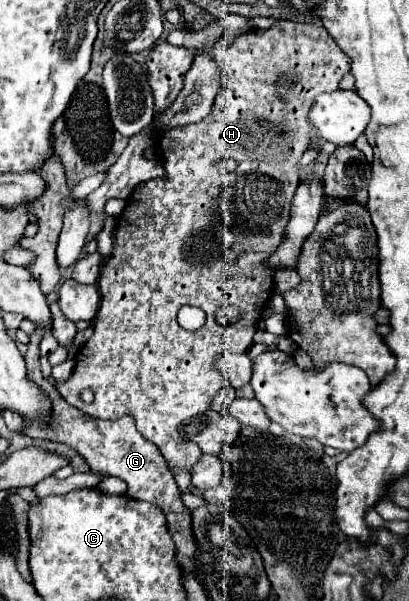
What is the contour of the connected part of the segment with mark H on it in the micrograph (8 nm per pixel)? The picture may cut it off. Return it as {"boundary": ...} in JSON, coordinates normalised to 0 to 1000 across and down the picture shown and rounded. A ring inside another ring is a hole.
{"boundary":[[[689,33],[689,37],[675,37],[665,47],[655,50],[616,50],[616,57],[592,57],[582,63],[572,63],[567,70],[557,67],[543,67],[533,70],[523,80],[504,83],[504,90],[513,97],[523,97],[538,110],[538,126],[543,126],[543,143],[528,156],[528,170],[518,176],[518,186],[479,203],[479,206],[460,206],[460,210],[430,210],[430,213],[406,213],[396,220],[381,223],[377,230],[377,240],[381,240],[381,250],[386,250],[386,260],[406,280],[406,290],[411,296],[372,296],[372,300],[357,300],[347,306],[337,306],[328,313],[328,319],[318,323],[313,329],[313,339],[303,346],[303,353],[284,363],[284,379],[279,379],[279,413],[274,413],[274,423],[269,429],[254,436],[249,443],[249,453],[244,453],[244,463],[240,463],[240,483],[244,483],[244,512],[240,512],[240,522],[235,522],[235,532],[230,532],[230,556],[225,562],[196,579],[196,586],[186,589],[186,609],[181,609],[181,619],[176,626],[156,636],[156,639],[137,639],[147,659],[181,679],[200,682],[205,689],[215,692],[230,692],[230,696],[298,696],[298,692],[328,692],[333,699],[333,712],[337,719],[377,735],[396,759],[406,762],[406,769],[416,775],[440,775],[450,782],[469,782],[469,772],[489,762],[489,749],[479,739],[440,729],[440,719],[435,719],[435,709],[450,702],[450,696],[469,696],[489,686],[504,686],[509,676],[513,676],[513,666],[528,659],[528,652],[553,639],[553,629],[543,622],[533,622],[523,616],[523,596],[533,589],[548,589],[548,586],[567,586],[567,589],[587,589],[587,586],[601,586],[611,576],[616,576],[616,559],[626,552],[626,536],[631,529],[641,526],[660,493],[665,493],[665,479],[670,479],[670,449],[650,449],[650,429],[660,429],[660,423],[670,423],[670,416],[685,409],[694,389],[699,389],[699,373],[704,373],[704,359],[709,359],[709,336],[719,329],[719,319],[724,319],[724,309],[733,303],[733,286],[729,286],[729,266],[733,260],[743,256],[743,250],[753,246],[758,240],[758,223],[773,223],[768,213],[758,210],[753,203],[753,183],[763,180],[768,173],[768,163],[787,153],[817,153],[826,150],[826,136],[836,133],[836,126],[856,116],[856,97],[826,83],[826,73],[807,63],[807,57],[797,57],[797,47],[787,43],[768,43],[768,40],[738,40],[738,37],[724,37],[724,33]],[[689,130],[704,130],[709,133],[709,153],[699,153],[694,160],[675,153],[675,140],[689,133]],[[548,263],[567,263],[582,280],[577,286],[567,286],[562,296],[538,296],[543,286],[528,280],[528,273]],[[445,506],[469,506],[469,509],[489,509],[499,519],[504,519],[504,539],[479,549],[479,552],[460,552],[460,549],[445,549],[440,539],[430,536],[430,522],[435,516],[445,512]],[[543,506],[577,506],[587,509],[587,516],[597,519],[592,532],[572,542],[538,542],[533,532],[528,532],[528,512],[543,509]],[[205,646],[220,646],[230,652],[230,669],[225,672],[205,672],[191,656],[196,649]]]}

